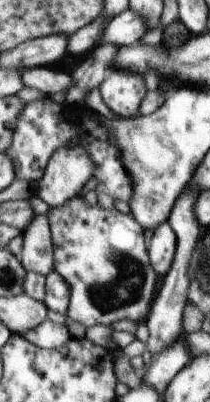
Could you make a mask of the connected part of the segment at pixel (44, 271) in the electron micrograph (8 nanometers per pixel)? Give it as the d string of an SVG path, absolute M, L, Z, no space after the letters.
M36 214L22 234L23 248L19 260L28 272L47 276L54 267L49 217Z

